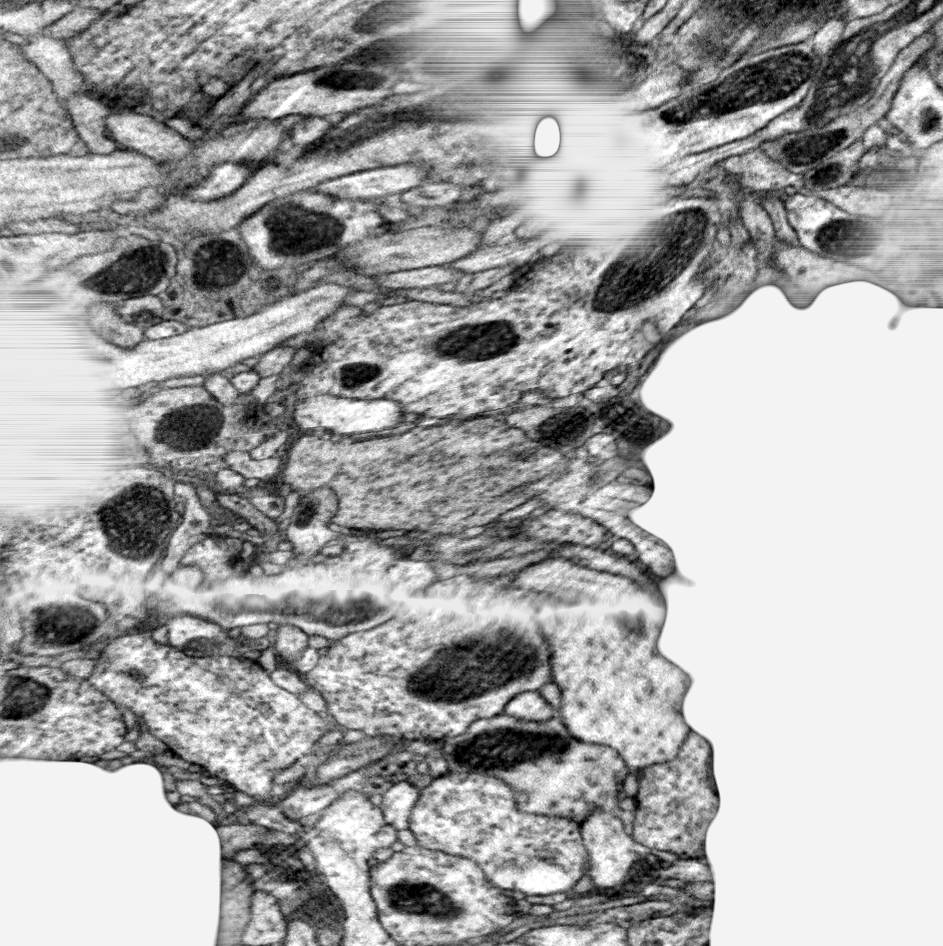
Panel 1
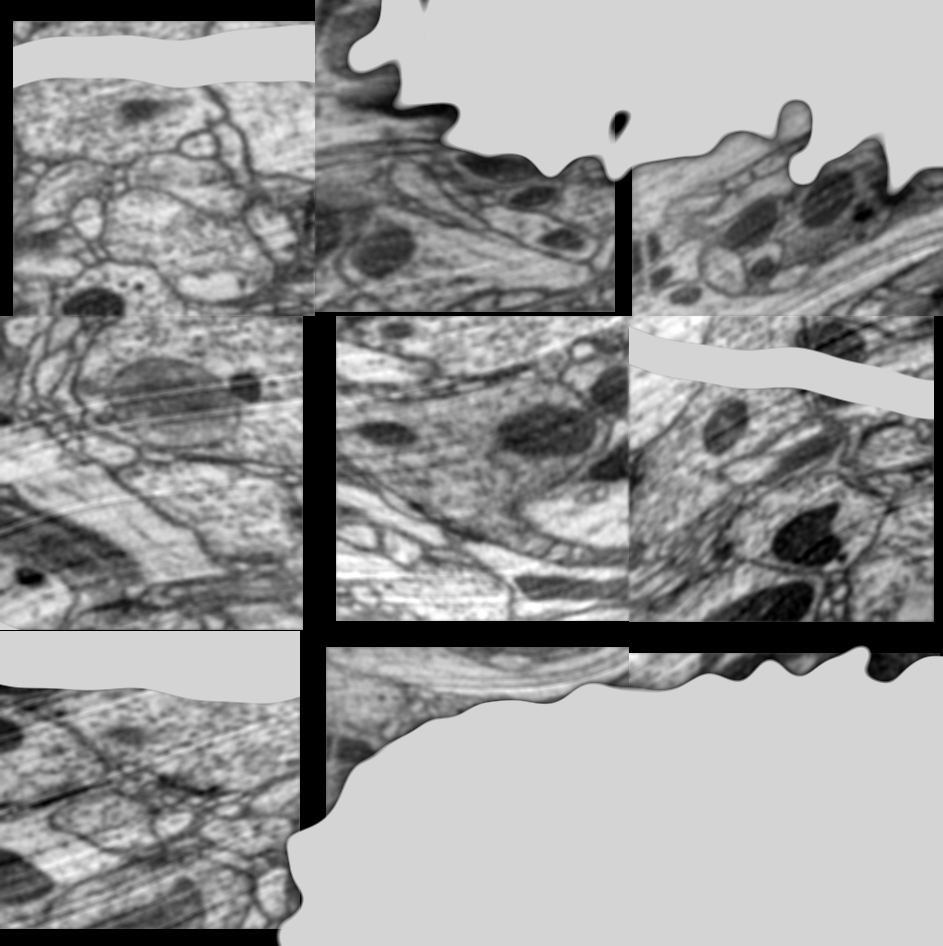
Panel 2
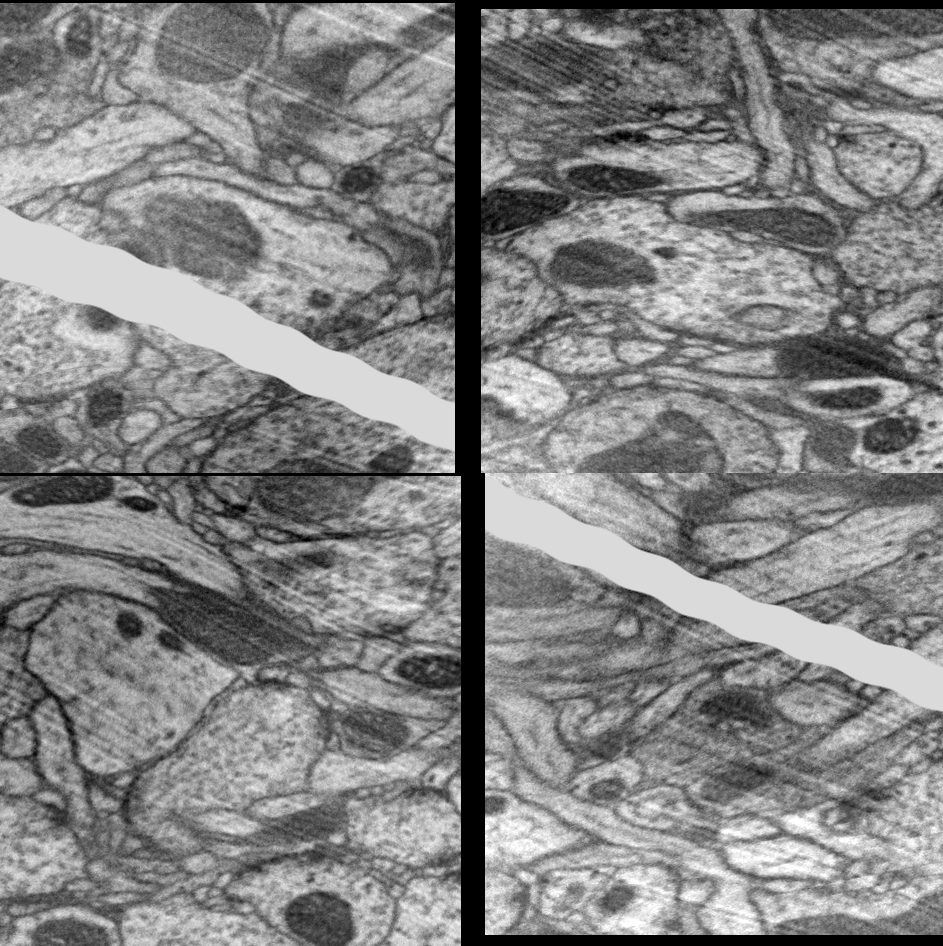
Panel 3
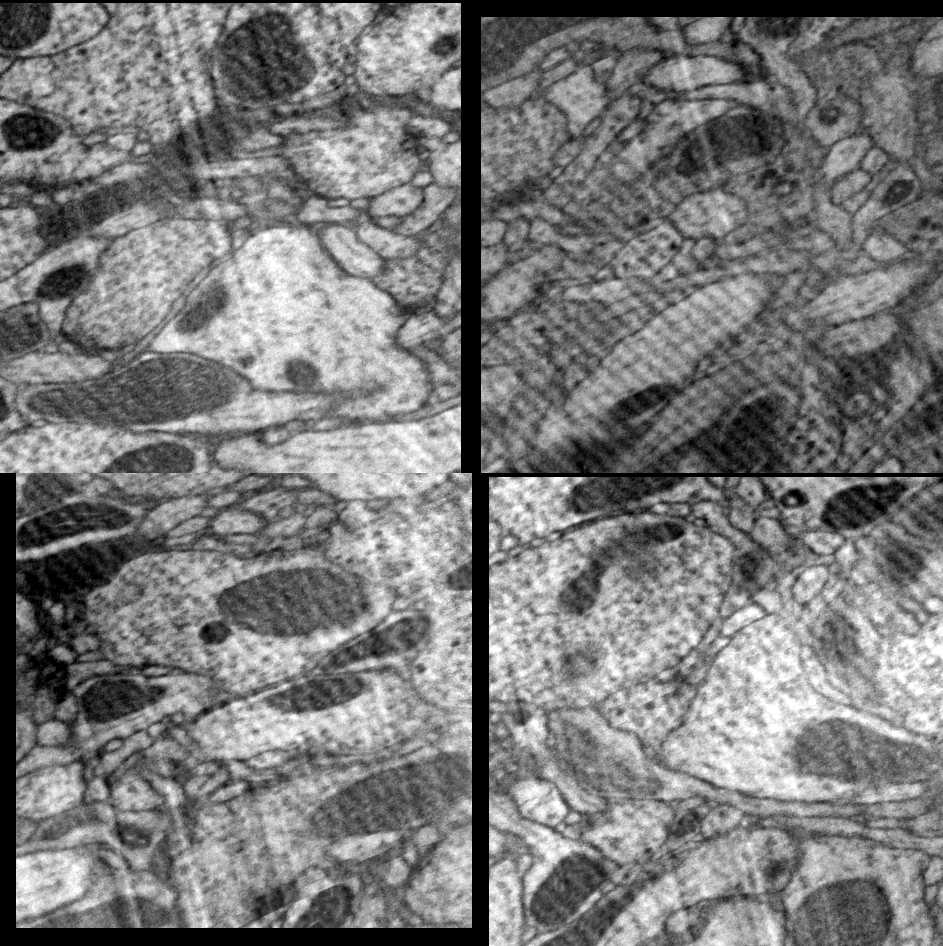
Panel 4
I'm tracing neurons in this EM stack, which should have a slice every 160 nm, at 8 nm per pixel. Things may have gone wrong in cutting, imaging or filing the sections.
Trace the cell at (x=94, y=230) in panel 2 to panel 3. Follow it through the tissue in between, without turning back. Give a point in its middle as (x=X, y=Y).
(x=914, y=338)

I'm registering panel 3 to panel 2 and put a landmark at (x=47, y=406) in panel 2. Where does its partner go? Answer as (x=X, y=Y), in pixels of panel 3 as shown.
(x=180, y=497)

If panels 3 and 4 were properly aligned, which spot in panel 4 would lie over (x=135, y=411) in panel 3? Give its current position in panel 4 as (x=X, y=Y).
(x=813, y=612)

